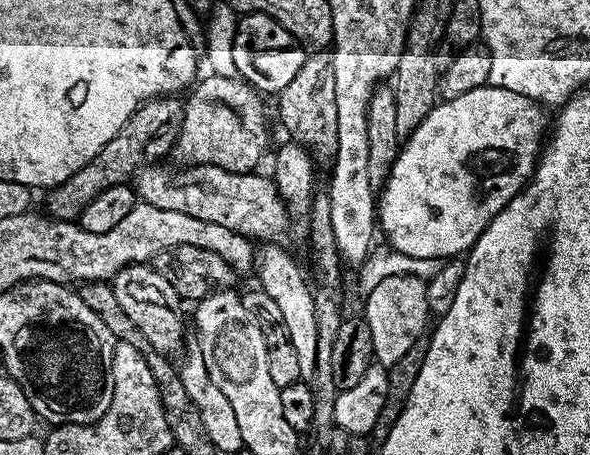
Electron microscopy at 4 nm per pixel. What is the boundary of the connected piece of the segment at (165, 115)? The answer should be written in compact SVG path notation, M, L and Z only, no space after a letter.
M175 96L150 98L137 107L130 120L117 132L117 136L113 136L113 140L109 140L109 144L105 144L105 148L101 148L101 152L97 152L97 156L93 156L89 164L85 164L85 168L73 172L67 182L62 182L50 191L51 199L47 202L48 208L51 209L48 210L50 217L56 220L78 219L85 204L89 204L93 196L110 186L130 183L143 167L166 159L163 157L172 153L183 123L185 106L184 103L179 103L179 100Z

